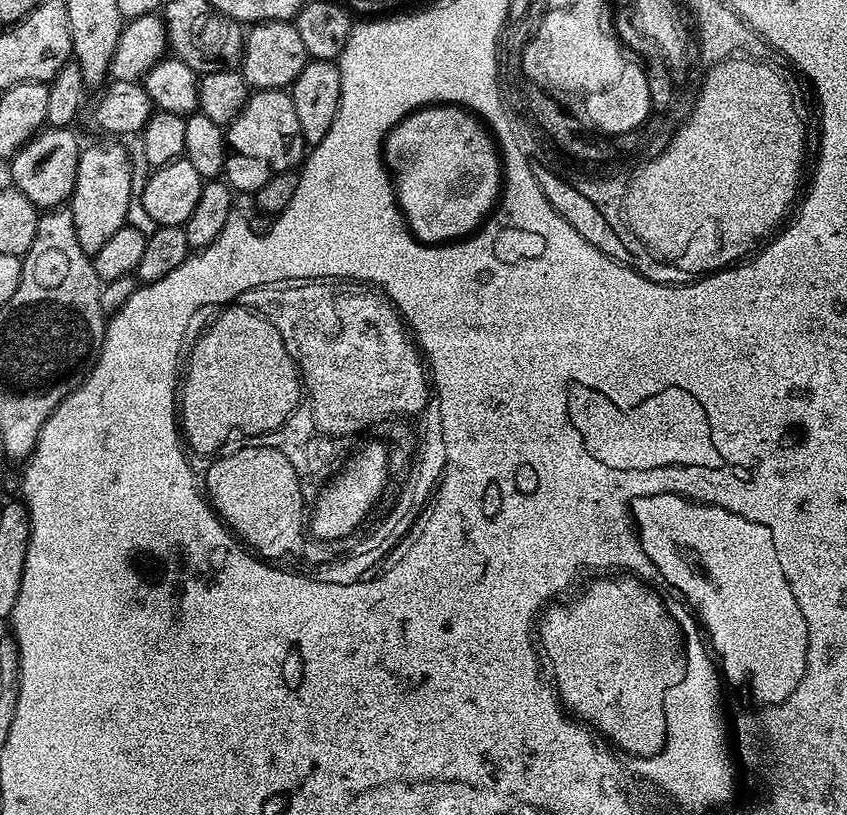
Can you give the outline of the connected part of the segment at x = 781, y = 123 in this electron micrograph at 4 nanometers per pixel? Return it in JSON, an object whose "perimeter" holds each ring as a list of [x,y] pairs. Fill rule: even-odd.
{"perimeter":[[[755,58],[721,60],[720,63],[713,64],[707,69],[703,79],[708,83],[708,88],[704,88],[704,92],[698,94],[700,108],[696,108],[696,116],[692,116],[692,124],[688,124],[688,128],[680,132],[678,144],[672,144],[672,148],[668,148],[668,156],[664,156],[664,160],[656,160],[653,168],[640,172],[640,176],[634,177],[636,184],[632,184],[632,192],[628,192],[628,205],[622,209],[622,224],[623,227],[624,224],[628,227],[625,229],[630,235],[644,236],[644,240],[648,240],[648,244],[652,244],[656,252],[664,252],[664,256],[668,256],[668,260],[676,260],[680,268],[688,268],[689,278],[699,278],[743,261],[765,237],[775,233],[785,223],[789,215],[788,207],[792,203],[792,207],[797,203],[798,193],[801,191],[800,171],[804,168],[804,139],[808,136],[808,128],[804,125],[804,112],[800,109],[801,101],[798,96],[788,96],[788,88],[784,88],[780,76],[772,76],[768,68],[759,68]]]}

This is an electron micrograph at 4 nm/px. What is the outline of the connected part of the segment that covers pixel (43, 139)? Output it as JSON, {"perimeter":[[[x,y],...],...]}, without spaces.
{"perimeter":[[[45,127],[36,133],[15,156],[11,157],[12,180],[17,192],[38,210],[59,208],[71,197],[76,185],[82,143],[71,127]]]}

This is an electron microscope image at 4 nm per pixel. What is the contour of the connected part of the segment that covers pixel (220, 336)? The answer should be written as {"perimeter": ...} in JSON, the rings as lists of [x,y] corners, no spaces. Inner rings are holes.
{"perimeter":[[[228,306],[224,313],[209,326],[196,340],[192,353],[188,356],[188,396],[184,396],[184,436],[192,436],[196,448],[213,448],[219,453],[224,443],[235,432],[241,432],[244,438],[263,437],[264,431],[272,424],[280,427],[284,412],[292,408],[292,400],[297,400],[297,366],[282,342],[282,334],[269,322],[268,317],[247,306]]]}

